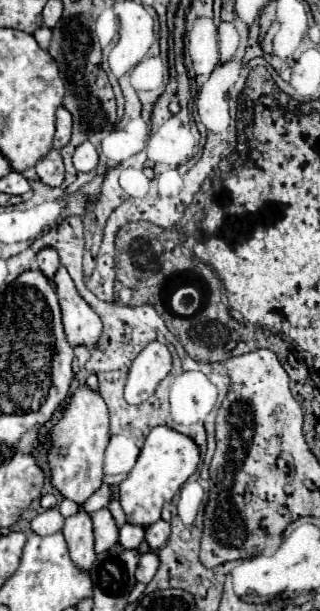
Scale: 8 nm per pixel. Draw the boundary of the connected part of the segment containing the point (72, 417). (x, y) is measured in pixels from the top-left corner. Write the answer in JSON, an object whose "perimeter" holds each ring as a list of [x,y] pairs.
{"perimeter":[[[81,385],[65,411],[63,419],[53,429],[53,447],[49,451],[49,465],[53,483],[63,497],[83,505],[99,487],[103,479],[103,453],[109,443],[109,413],[103,397]]]}

